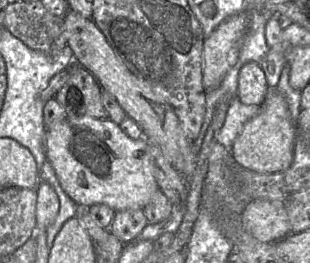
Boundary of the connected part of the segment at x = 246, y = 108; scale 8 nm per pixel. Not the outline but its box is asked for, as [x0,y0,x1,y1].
[216,98,260,150]

